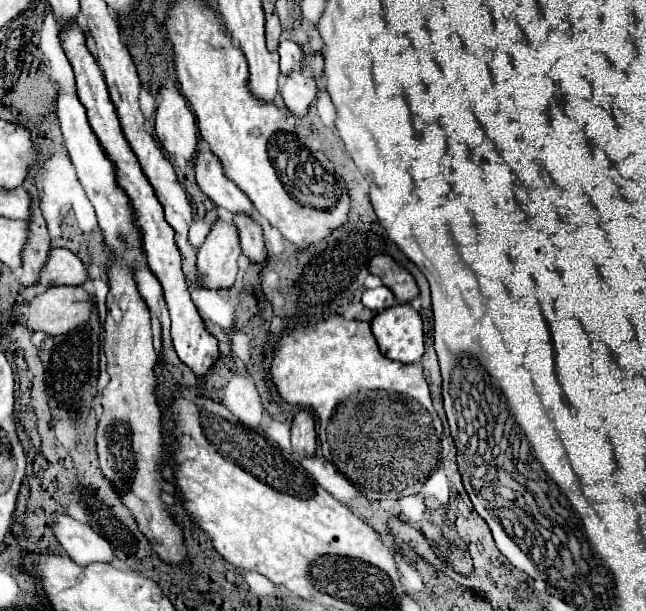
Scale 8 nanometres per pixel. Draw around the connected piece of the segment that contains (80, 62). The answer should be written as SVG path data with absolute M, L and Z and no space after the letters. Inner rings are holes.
M76 20L66 22L60 26L60 42L62 48L74 68L74 76L76 76L76 86L78 86L78 98L84 104L86 112L88 112L88 122L100 142L100 146L104 148L106 156L112 160L112 164L116 166L116 180L118 186L124 190L124 194L130 198L132 204L132 216L134 222L142 234L142 250L146 254L148 260L148 268L152 270L152 274L158 278L158 282L164 288L164 298L170 310L170 318L172 318L172 340L174 340L174 348L176 354L180 356L180 360L190 366L196 376L204 376L212 364L218 360L218 342L214 336L210 336L202 324L202 318L194 306L194 302L190 300L190 292L188 292L188 284L186 284L186 276L182 272L182 256L180 250L174 242L174 230L172 226L166 222L164 218L164 210L162 204L158 202L148 178L144 176L138 158L134 156L130 144L126 142L114 104L110 100L106 82L104 82L104 74L96 62L96 58L90 54L90 50L86 48L86 36L82 32L82 28L78 26Z

